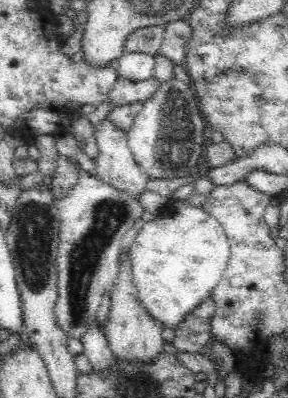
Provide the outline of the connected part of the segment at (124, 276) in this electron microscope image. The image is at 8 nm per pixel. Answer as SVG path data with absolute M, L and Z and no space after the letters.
M130 247L127 251L121 251L120 253L118 277L109 291L111 306L108 317L103 323L103 332L106 335L110 350L114 353L114 357L119 358L121 361L148 363L153 357L163 352L164 339L161 337L161 331L163 331L164 326L162 323L157 322L157 319L154 319L146 311L146 307L138 301L137 289L134 285Z

